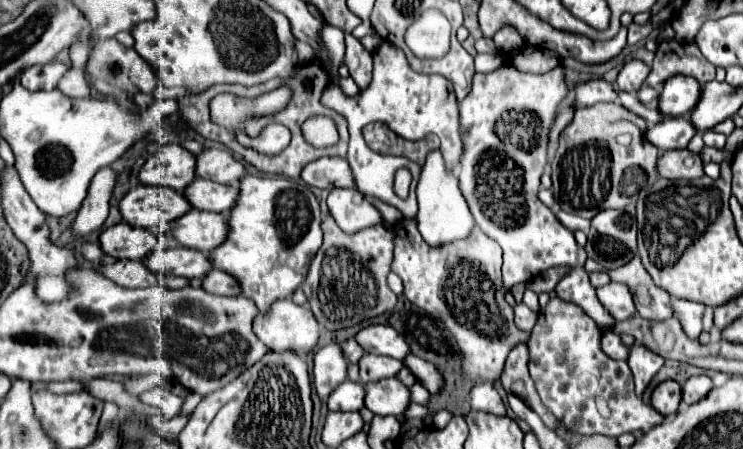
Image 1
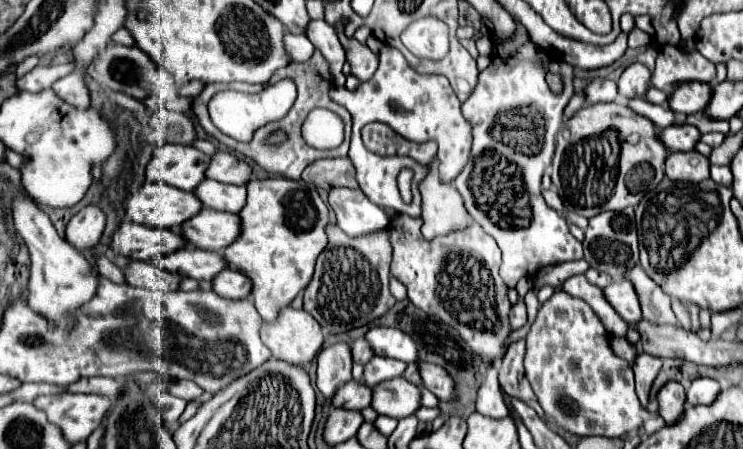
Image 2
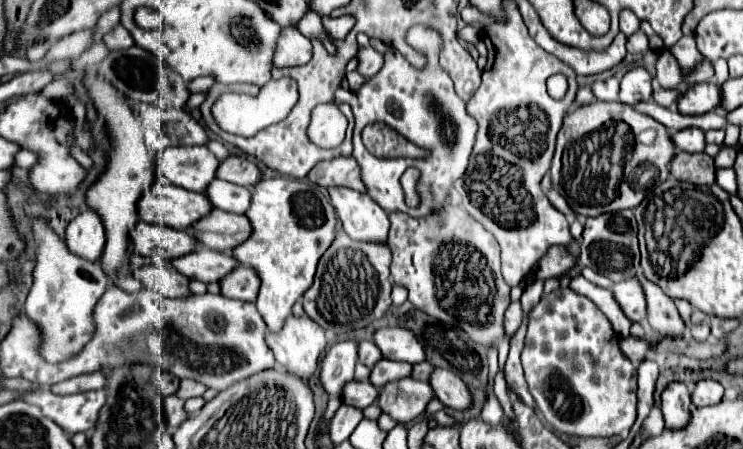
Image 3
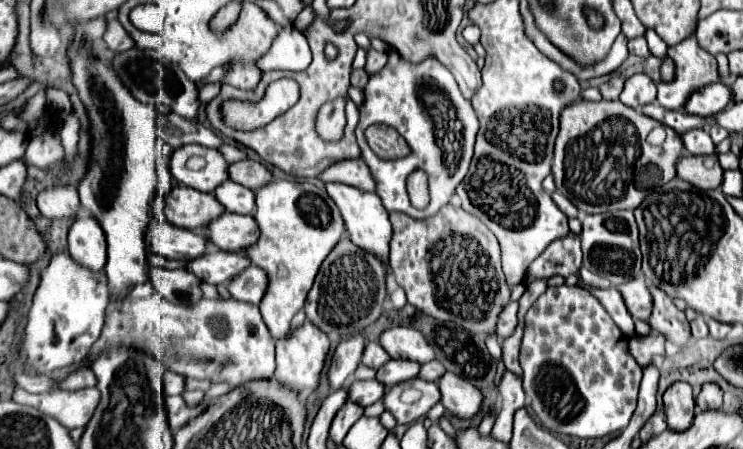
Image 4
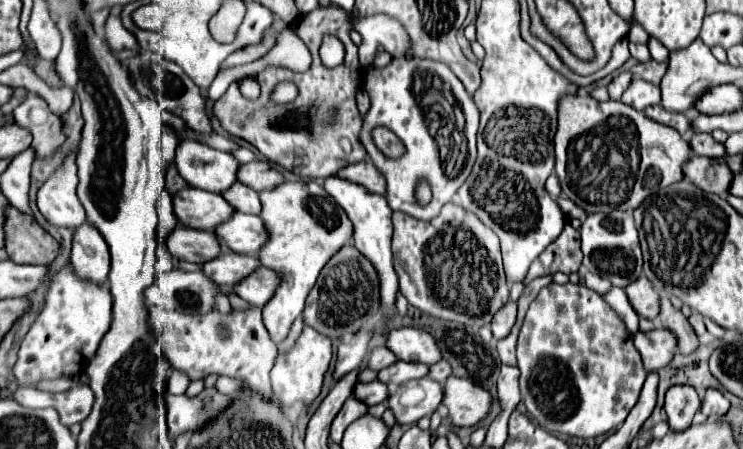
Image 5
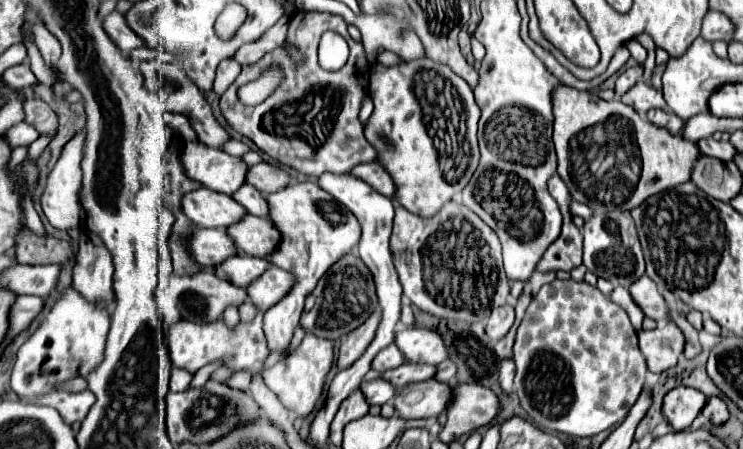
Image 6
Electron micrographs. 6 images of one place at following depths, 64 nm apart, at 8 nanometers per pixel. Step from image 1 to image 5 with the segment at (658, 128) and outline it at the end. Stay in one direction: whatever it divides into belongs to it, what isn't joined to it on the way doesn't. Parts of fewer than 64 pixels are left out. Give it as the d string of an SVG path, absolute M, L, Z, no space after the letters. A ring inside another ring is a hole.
M694 134L692 140L692 152L698 156L708 156L708 158L726 158L726 148L724 144L716 142L710 134Z

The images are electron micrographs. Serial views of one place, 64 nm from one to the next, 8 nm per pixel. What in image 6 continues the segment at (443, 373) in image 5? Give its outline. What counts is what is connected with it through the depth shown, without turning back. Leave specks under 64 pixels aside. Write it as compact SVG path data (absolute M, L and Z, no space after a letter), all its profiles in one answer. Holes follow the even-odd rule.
M444 360L442 364L438 364L438 372L436 372L436 380L442 382L452 382L456 376L456 364L452 364L452 360Z

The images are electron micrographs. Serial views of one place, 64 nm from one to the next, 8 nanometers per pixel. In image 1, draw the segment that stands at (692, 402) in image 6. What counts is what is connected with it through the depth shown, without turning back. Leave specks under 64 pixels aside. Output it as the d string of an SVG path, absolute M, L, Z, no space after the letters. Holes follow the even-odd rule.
M666 380L656 390L652 392L652 406L662 414L662 416L672 416L678 412L680 406L680 384L674 380Z

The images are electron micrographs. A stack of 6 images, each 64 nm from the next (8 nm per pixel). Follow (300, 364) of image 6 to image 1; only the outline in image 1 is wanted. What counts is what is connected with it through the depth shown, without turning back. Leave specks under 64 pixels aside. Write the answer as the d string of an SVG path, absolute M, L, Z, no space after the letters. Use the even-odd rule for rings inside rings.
M278 300L272 304L270 314L262 316L258 314L254 320L254 332L256 336L272 350L272 352L296 352L298 356L306 356L318 346L320 340L320 328L308 306L296 306L292 300Z

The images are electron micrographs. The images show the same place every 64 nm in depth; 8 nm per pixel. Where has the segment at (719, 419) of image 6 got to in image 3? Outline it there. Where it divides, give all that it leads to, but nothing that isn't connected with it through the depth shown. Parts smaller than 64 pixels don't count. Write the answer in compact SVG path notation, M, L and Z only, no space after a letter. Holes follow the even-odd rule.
M700 380L692 394L694 406L714 406L720 404L724 396L724 388L716 380Z

